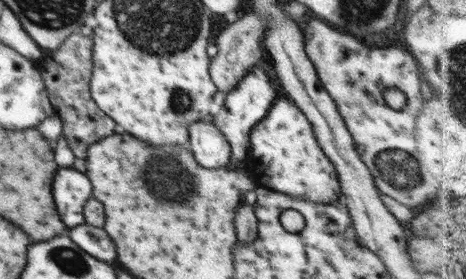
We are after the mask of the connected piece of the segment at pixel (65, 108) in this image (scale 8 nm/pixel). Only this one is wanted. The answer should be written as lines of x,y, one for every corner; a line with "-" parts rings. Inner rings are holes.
77,31
69,37
60,49
46,51
44,57
37,62
42,80
44,80
48,90
49,101
55,110
55,114
58,115
62,121
62,133
65,134
72,153
74,153
75,157
79,157
80,159
87,158
87,149
92,142
97,142
102,138
114,135
114,131
116,131
116,122
111,117
108,117
102,109
97,107
90,93
89,87
93,73
92,55
93,39
84,37
82,32

